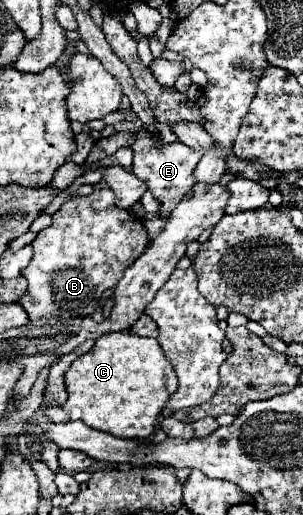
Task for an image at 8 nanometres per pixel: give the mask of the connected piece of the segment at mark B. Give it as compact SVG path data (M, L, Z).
M104 188L104 190L94 190L88 196L70 198L52 216L52 226L40 230L32 242L34 256L30 264L22 270L22 276L28 280L28 290L18 300L18 304L26 310L30 320L52 318L52 316L56 318L92 316L104 292L114 288L122 280L124 270L134 264L134 258L138 258L146 246L148 246L148 234L142 220L126 210L120 210L114 204L112 190Z

